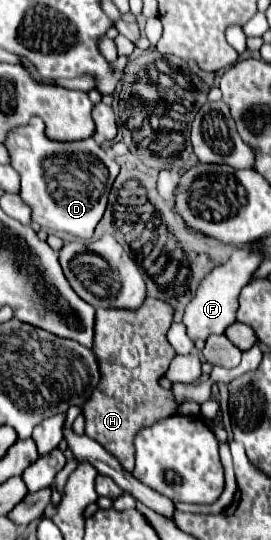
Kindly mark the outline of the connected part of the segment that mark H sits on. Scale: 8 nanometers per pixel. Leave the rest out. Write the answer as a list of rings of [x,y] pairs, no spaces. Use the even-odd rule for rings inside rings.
[[[150,296],[136,310],[96,310],[96,336],[92,350],[98,358],[102,380],[82,406],[82,414],[86,418],[86,434],[116,456],[126,472],[134,468],[134,434],[178,410],[172,392],[158,384],[166,374],[170,360],[176,356],[176,350],[166,340],[172,316],[174,308],[168,302]]]

